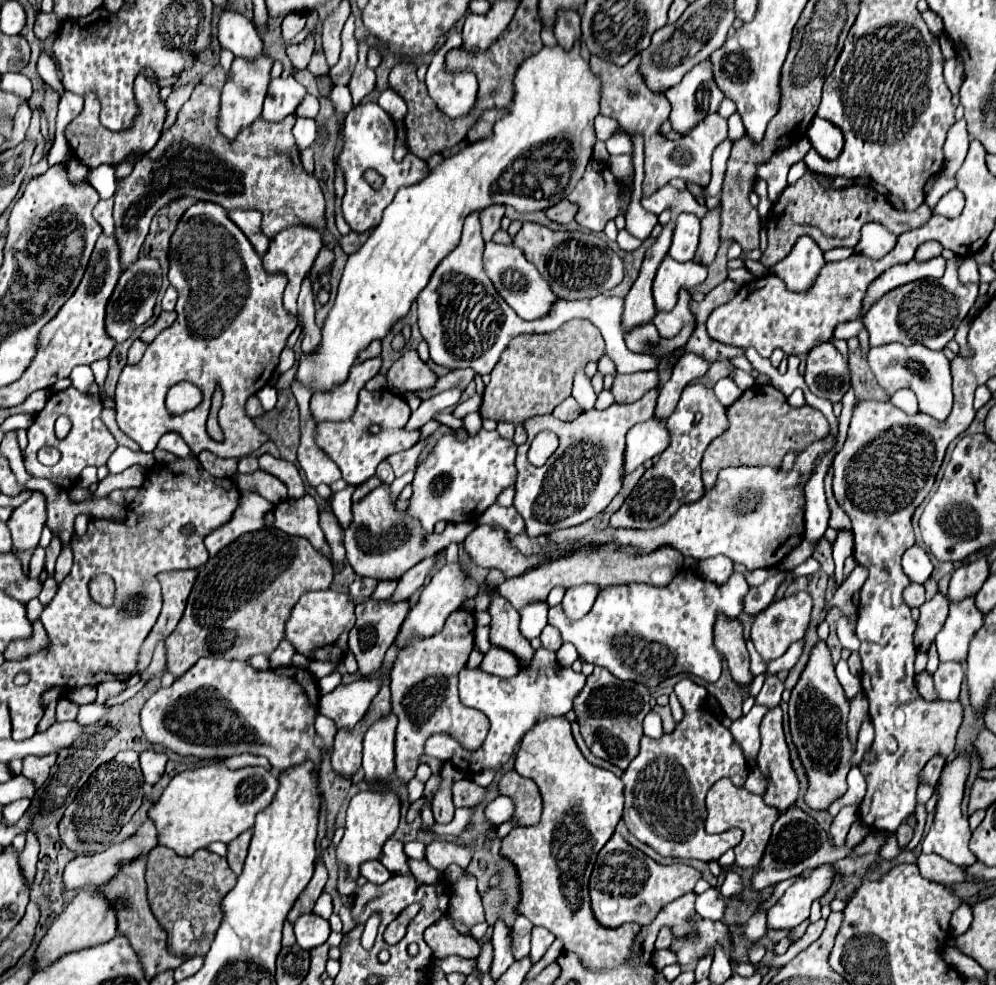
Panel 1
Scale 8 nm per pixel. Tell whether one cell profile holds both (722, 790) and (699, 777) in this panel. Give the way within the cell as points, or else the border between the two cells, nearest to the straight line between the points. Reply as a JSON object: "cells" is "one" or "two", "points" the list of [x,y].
{"cells":"two","points":[[705,826],[707,818],[705,799],[710,788],[722,778],[729,778],[737,787],[743,787]]}

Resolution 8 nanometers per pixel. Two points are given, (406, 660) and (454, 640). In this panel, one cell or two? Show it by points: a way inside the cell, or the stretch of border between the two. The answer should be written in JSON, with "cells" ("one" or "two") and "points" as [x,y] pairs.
{"cells":"one","points":[[427,644],[454,641]]}

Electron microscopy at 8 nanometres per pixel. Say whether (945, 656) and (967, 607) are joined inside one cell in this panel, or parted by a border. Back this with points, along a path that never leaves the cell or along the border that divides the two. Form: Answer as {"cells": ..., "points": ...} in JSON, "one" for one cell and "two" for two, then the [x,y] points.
{"cells":"one","points":[[950,632]]}

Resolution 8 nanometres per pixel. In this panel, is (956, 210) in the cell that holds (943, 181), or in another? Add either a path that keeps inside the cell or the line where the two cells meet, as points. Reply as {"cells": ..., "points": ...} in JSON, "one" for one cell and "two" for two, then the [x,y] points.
{"cells":"two","points":[[934,211],[937,207],[938,202],[940,201],[940,198],[945,196],[951,190],[956,189]]}

